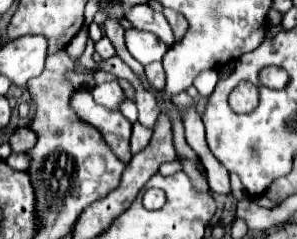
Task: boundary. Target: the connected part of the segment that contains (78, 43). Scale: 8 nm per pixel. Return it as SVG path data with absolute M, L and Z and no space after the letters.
M81 29L81 31L73 37L73 41L65 47L67 55L69 55L73 61L77 61L77 59L81 57L81 53L85 51L85 43L87 43L87 33L85 33L85 29Z

